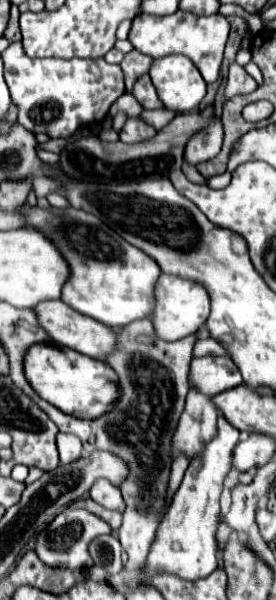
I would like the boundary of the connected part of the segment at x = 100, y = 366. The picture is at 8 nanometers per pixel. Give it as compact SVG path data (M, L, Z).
M29 346L27 354L23 356L23 372L31 388L43 400L77 418L99 418L101 414L109 412L119 398L117 376L111 370L111 366L107 366L101 360L87 358L85 354L79 354L75 350L67 350L63 346Z

